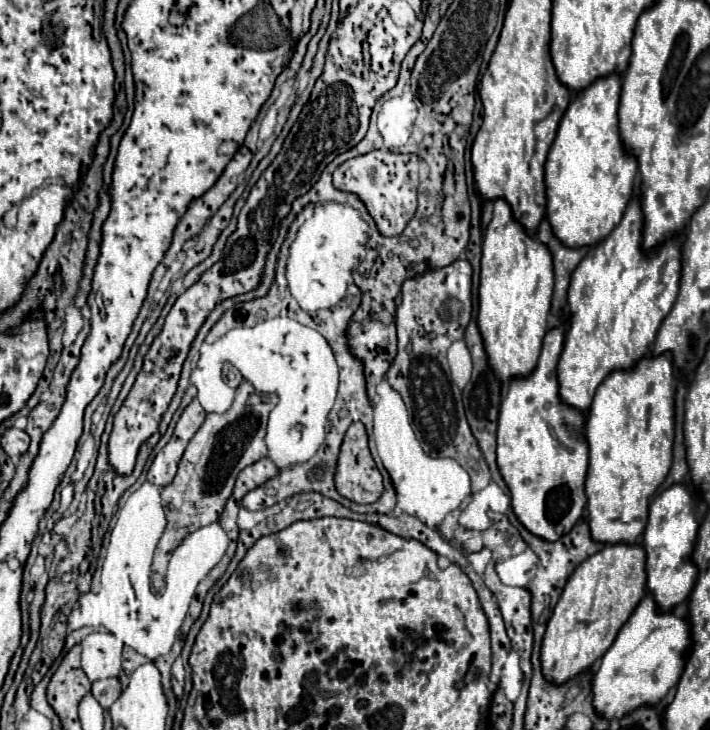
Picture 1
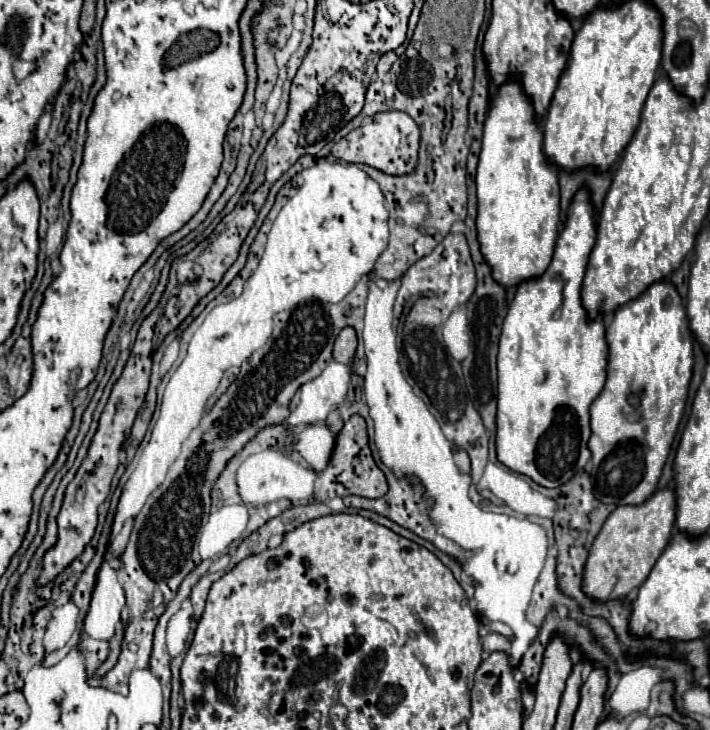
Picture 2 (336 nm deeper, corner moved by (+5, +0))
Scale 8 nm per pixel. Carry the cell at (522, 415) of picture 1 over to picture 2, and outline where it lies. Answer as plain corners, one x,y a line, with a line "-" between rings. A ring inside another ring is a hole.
578,191
568,209
568,221
556,241
556,251
550,267
542,277
518,285
502,327
498,351
496,453
498,461
508,469
530,477
542,487
560,487
568,483
578,471
584,469
590,459
586,445
590,437
588,407
604,387
608,355
602,317
590,321
580,301
580,287
594,243
596,229
592,205
588,201
588,193

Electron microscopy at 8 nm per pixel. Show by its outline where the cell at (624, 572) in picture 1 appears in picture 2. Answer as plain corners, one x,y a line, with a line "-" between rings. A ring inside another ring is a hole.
672,489
656,491
646,503
636,507
632,505
616,507
590,547
582,577
582,591
590,599
600,603
626,599
626,595
632,589
640,587
646,581
654,563
666,549
674,531
674,517
676,497

